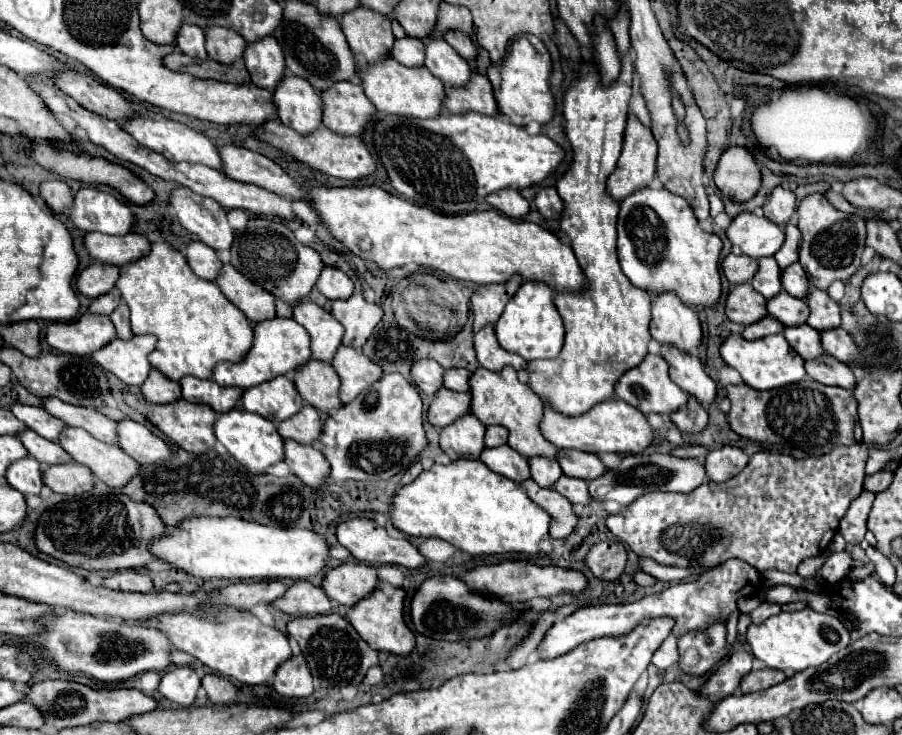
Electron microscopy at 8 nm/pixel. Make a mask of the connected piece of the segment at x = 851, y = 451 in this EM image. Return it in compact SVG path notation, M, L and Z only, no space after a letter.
M859 443L859 445L851 445L851 447L835 447L829 455L821 455L821 457L807 457L807 459L795 459L789 455L781 455L781 453L769 453L769 451L759 451L751 457L749 465L735 475L733 479L725 481L725 483L715 483L715 481L705 481L703 485L699 485L699 489L695 489L693 493L647 493L643 497L639 497L633 505L629 505L625 511L617 513L617 515L609 515L607 517L607 527L609 531L621 539L625 545L631 547L633 553L637 553L639 557L647 557L657 561L659 565L669 565L669 567L697 567L697 569L713 569L721 563L725 563L731 557L737 557L741 561L747 561L749 565L753 565L759 571L769 571L769 569L777 569L777 571L785 571L785 573L795 573L799 563L807 557L815 557L821 555L829 543L833 541L839 521L841 517L847 513L851 501L855 497L859 497L859 493L863 491L863 477L865 477L865 465L869 459L869 445Z

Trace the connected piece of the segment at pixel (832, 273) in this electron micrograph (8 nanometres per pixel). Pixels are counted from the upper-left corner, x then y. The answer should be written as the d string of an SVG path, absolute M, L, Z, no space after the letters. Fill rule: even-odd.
M821 193L807 195L797 207L799 231L803 235L799 263L803 265L811 285L827 289L833 281L849 279L861 267L861 255L865 249L865 221L855 213L837 211Z

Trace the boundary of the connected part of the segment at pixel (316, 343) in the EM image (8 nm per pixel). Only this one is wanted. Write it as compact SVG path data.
M299 303L293 311L293 319L311 335L313 359L331 363L343 343L343 325L337 323L327 309L315 303Z

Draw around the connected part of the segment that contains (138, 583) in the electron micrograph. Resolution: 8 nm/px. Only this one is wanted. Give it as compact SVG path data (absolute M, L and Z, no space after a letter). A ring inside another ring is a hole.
M119 571L111 573L103 579L103 585L109 589L119 589L119 591L137 591L137 593L149 593L153 591L153 581L149 575L137 573L137 571Z

